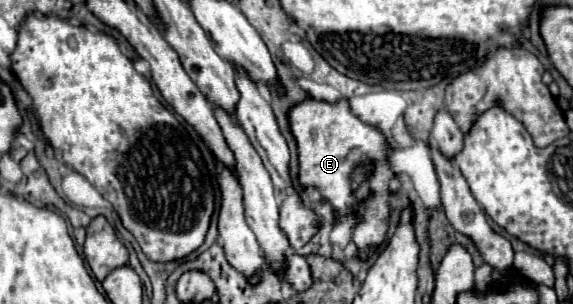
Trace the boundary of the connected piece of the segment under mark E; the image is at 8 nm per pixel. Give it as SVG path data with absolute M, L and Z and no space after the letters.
M308 98L300 104L296 104L290 114L290 128L292 134L298 142L298 152L300 152L300 184L302 186L316 186L324 200L328 200L334 208L334 216L348 214L352 206L356 204L354 192L350 188L350 172L366 162L374 162L374 172L370 174L370 186L372 186L372 196L364 202L364 220L356 226L352 242L358 246L358 256L368 258L374 254L376 246L380 246L386 238L388 232L388 218L390 218L390 206L388 206L388 196L390 188L388 182L394 180L394 174L388 170L388 150L386 150L386 136L378 132L376 128L364 124L358 120L350 108L348 102L342 100L338 104L328 104L320 102L314 98Z

